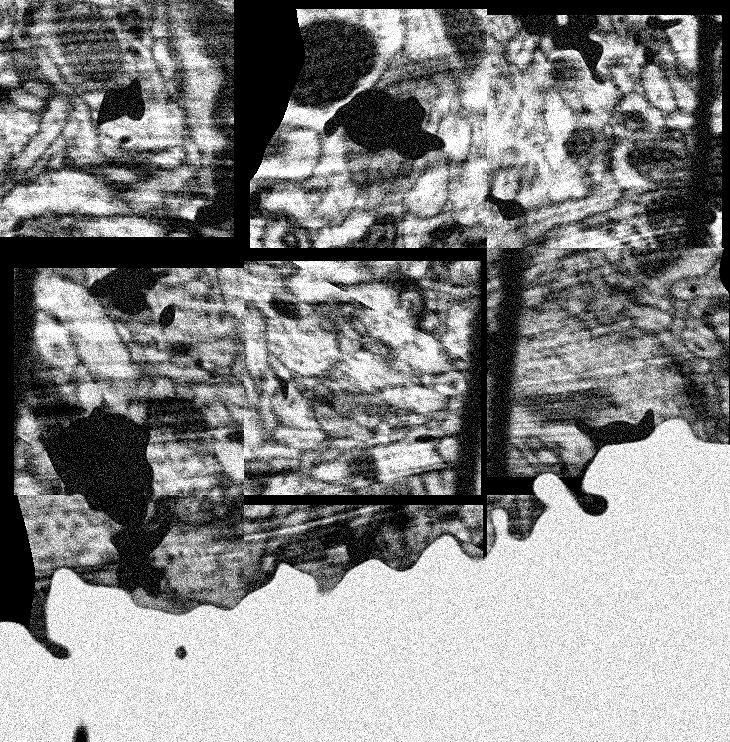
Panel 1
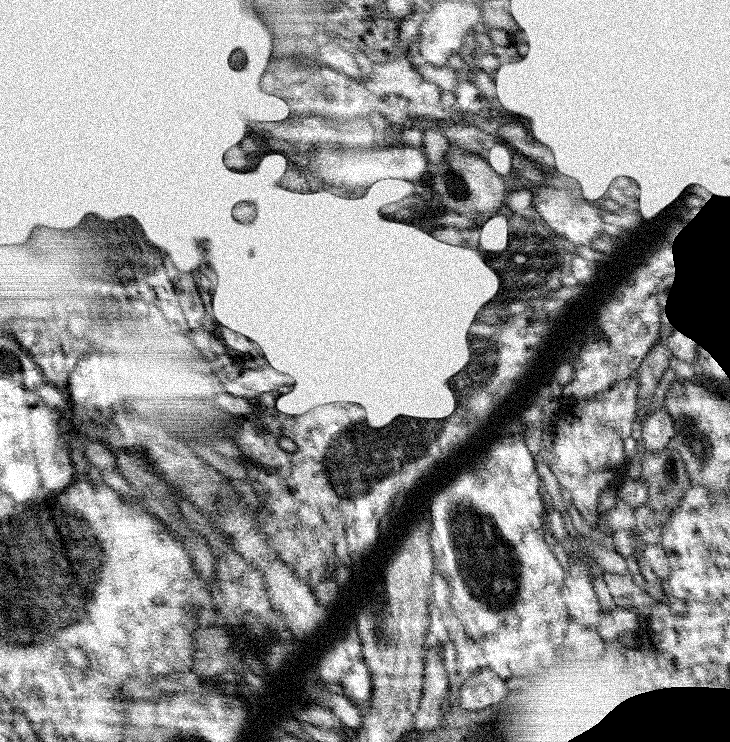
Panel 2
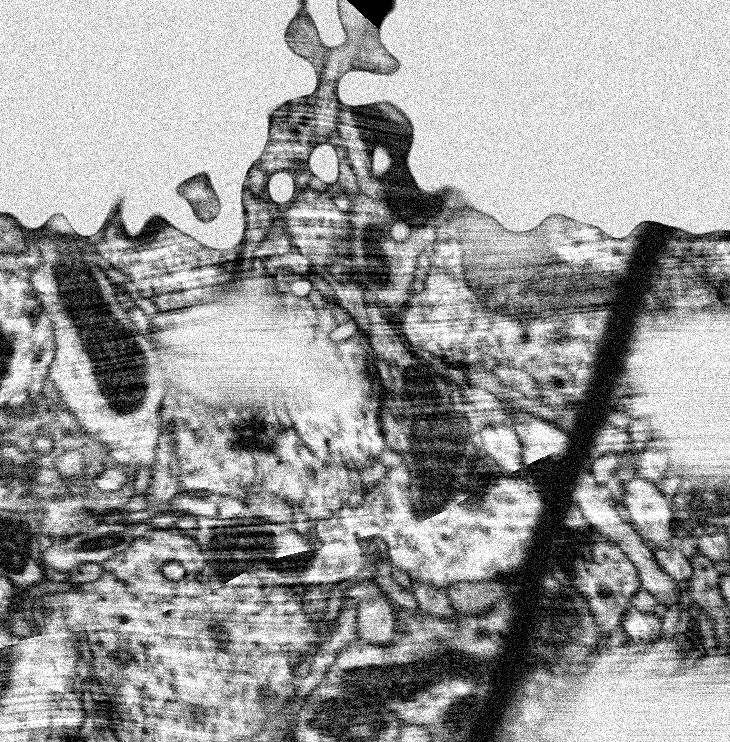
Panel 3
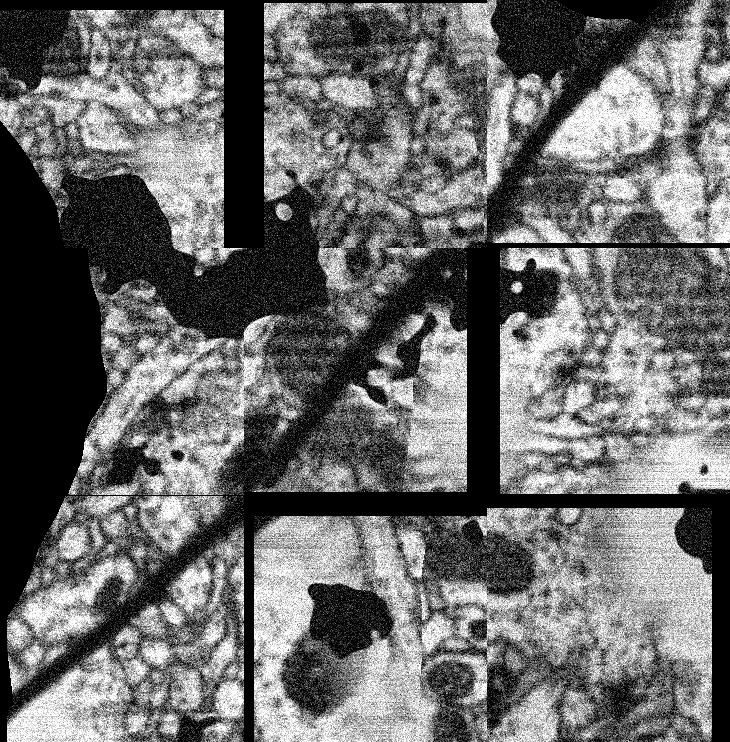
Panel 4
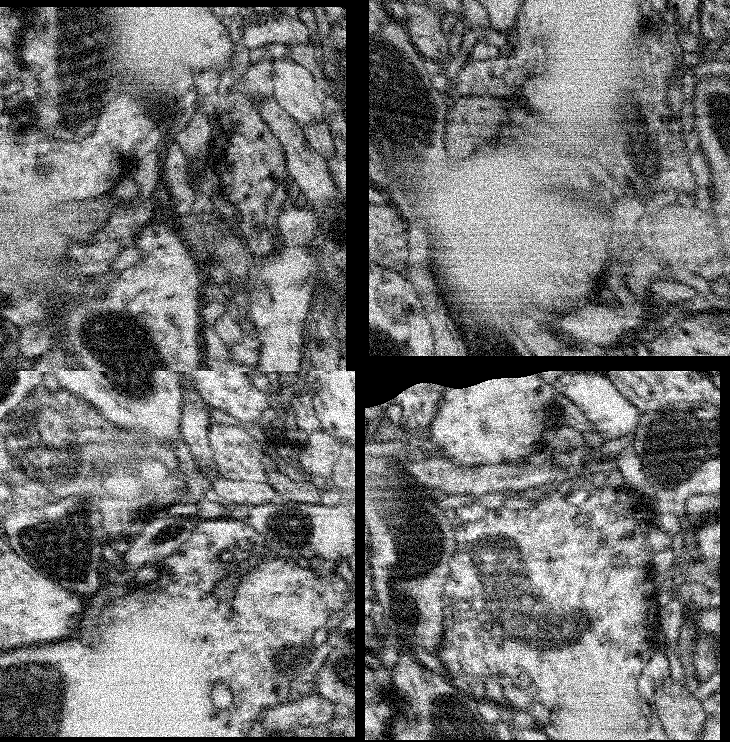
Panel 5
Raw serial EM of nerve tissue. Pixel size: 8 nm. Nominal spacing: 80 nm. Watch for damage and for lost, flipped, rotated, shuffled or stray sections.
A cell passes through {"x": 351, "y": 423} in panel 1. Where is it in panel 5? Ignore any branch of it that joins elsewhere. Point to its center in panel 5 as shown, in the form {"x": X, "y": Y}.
{"x": 302, "y": 492}

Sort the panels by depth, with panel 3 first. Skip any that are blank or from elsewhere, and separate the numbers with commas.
3, 5, 1, 4, 2

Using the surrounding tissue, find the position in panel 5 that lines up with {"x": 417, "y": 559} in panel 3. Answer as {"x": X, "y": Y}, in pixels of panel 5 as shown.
{"x": 21, "y": 189}

